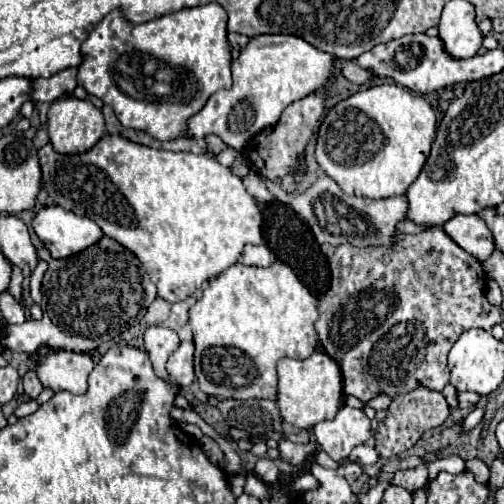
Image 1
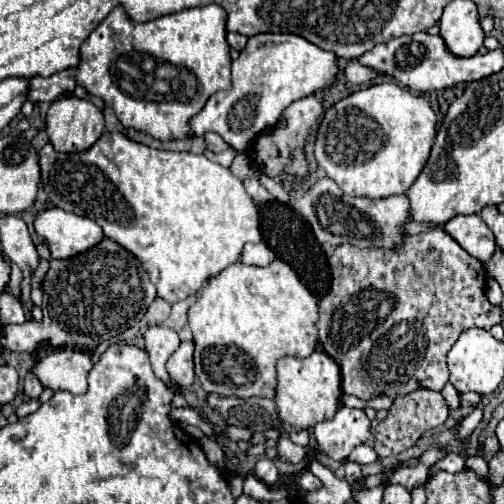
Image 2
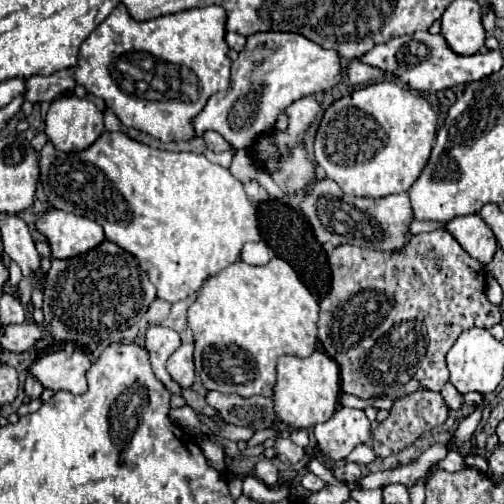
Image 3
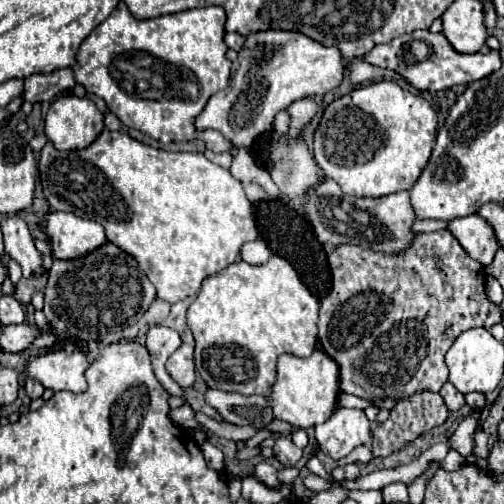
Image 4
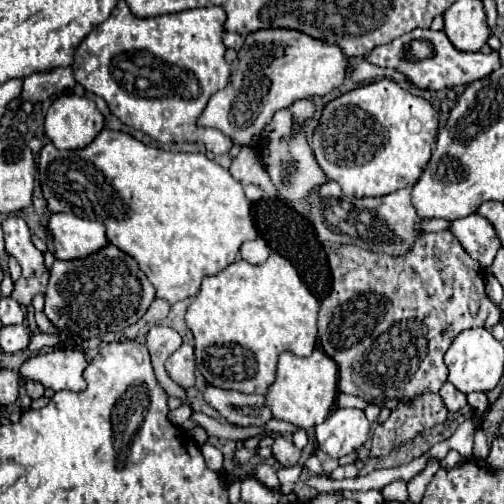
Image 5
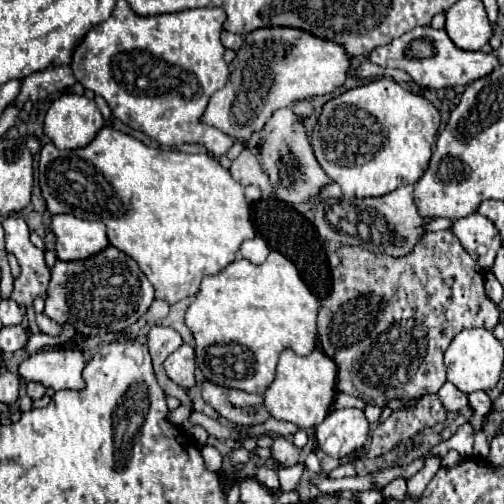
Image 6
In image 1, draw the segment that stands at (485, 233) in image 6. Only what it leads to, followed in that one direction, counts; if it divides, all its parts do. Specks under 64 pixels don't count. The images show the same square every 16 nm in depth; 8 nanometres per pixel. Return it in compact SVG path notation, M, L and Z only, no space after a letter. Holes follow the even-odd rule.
M458 214L458 216L450 218L446 222L446 228L442 226L442 230L460 248L464 248L468 254L476 256L478 260L486 260L494 250L494 240L492 240L490 230L484 224L484 220L476 214L472 214L472 216Z

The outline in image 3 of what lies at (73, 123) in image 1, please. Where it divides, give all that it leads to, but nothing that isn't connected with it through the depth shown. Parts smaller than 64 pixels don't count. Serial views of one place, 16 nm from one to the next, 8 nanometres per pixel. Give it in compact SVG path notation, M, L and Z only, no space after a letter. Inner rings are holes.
M74 94L60 96L52 102L46 114L46 134L56 150L60 152L80 152L90 148L104 132L104 114L86 98L76 98Z

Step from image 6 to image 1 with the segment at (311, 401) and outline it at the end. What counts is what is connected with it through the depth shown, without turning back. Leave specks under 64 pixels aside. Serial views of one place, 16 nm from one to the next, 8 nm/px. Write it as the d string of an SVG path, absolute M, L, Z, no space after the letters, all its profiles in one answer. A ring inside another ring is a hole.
M314 352L306 360L282 358L278 362L278 408L284 422L296 428L312 428L322 420L332 420L342 406L342 372L326 352Z

